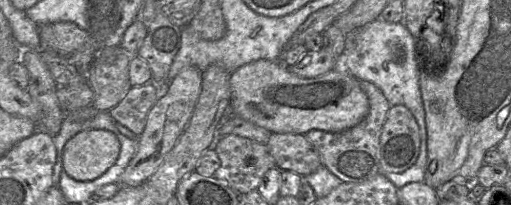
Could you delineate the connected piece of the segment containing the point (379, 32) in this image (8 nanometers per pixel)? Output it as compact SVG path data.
M378 18L362 28L346 34L345 50L339 56L338 66L335 69L342 73L348 73L359 81L365 80L373 83L382 91L391 106L403 105L411 111L419 127L418 158L411 167L403 172L384 174L398 189L411 182L424 182L427 161L427 130L419 85L420 56L417 40L404 23L389 23Z

